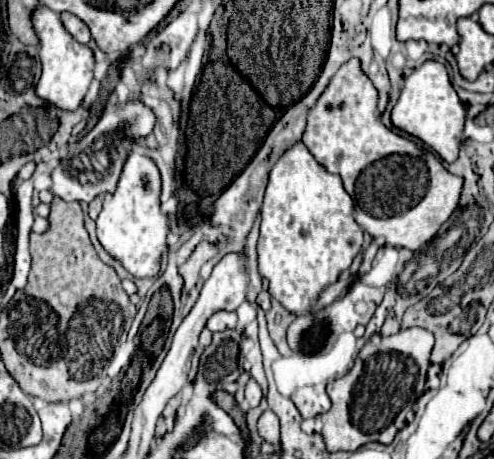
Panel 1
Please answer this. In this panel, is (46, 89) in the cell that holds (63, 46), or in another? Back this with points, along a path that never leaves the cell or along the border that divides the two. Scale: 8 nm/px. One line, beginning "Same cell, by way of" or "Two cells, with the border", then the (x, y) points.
Same cell, by way of (57, 68)

